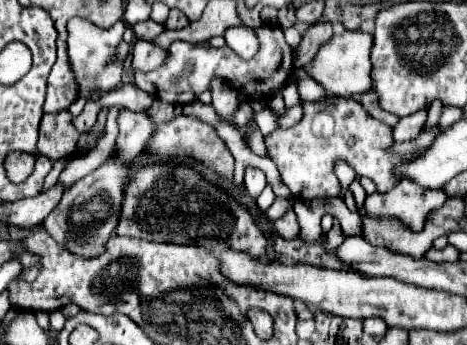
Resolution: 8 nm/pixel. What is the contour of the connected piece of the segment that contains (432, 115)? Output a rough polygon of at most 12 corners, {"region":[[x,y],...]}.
{"region":[[438,99],[432,102],[425,129],[438,122],[444,106]]}

